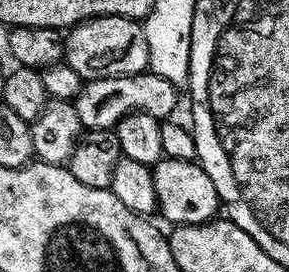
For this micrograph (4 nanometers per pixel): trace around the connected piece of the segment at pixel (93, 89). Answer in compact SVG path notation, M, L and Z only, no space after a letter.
M148 69L142 71L140 75L86 80L73 102L84 132L110 131L135 111L149 113L160 121L170 120L174 116L171 114L174 113L175 106L179 103L179 95L181 95L180 88L165 81L165 77L157 77Z

